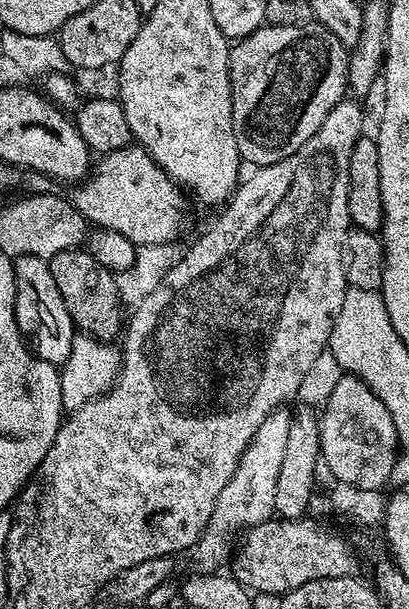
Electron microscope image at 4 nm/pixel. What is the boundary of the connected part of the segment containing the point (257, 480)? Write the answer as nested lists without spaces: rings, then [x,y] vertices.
[[[290,408],[274,409],[265,419],[265,423],[261,423],[261,427],[257,429],[257,435],[247,445],[237,463],[237,471],[233,471],[233,479],[229,479],[229,483],[225,483],[224,489],[221,490],[221,495],[217,495],[217,507],[213,507],[213,515],[209,515],[209,523],[205,531],[200,535],[199,542],[193,546],[193,554],[195,553],[200,567],[203,568],[200,570],[215,571],[226,566],[232,560],[241,535],[246,534],[247,530],[255,525],[272,520],[277,499],[277,477],[281,475],[281,462],[285,456],[285,446],[289,439],[289,423],[292,419],[293,413]]]

